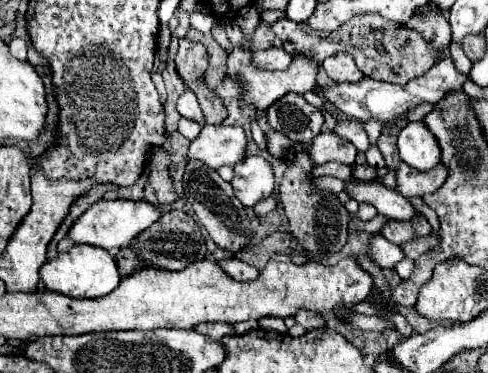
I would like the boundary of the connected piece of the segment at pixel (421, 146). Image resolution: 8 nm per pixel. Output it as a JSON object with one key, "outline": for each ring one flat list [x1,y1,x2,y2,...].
{"outline":[[409,122,401,130,397,148,401,160,419,172,427,172,441,162,441,148,423,122]]}

